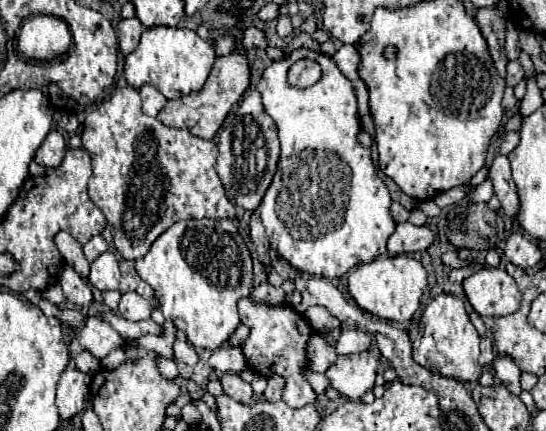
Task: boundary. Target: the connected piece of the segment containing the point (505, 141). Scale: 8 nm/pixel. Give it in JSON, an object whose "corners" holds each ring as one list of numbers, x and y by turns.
{"corners":[[506,133,506,135,502,137,502,143,500,143,500,153,502,153,502,155,510,155,510,153,518,147,518,143,520,143,518,133]]}

